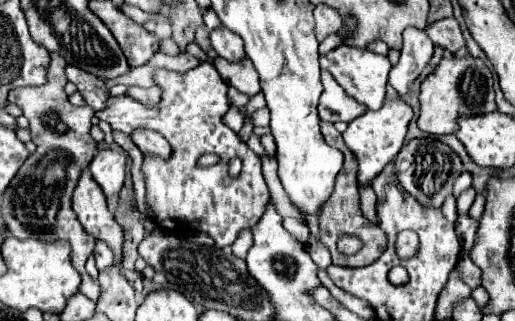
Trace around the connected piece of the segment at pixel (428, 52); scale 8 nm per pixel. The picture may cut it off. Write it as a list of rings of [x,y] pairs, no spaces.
[[[412,26],[404,30],[404,46],[400,50],[400,60],[396,66],[392,66],[388,80],[400,96],[408,92],[408,84],[420,76],[432,54],[434,54],[434,44],[424,30]]]

